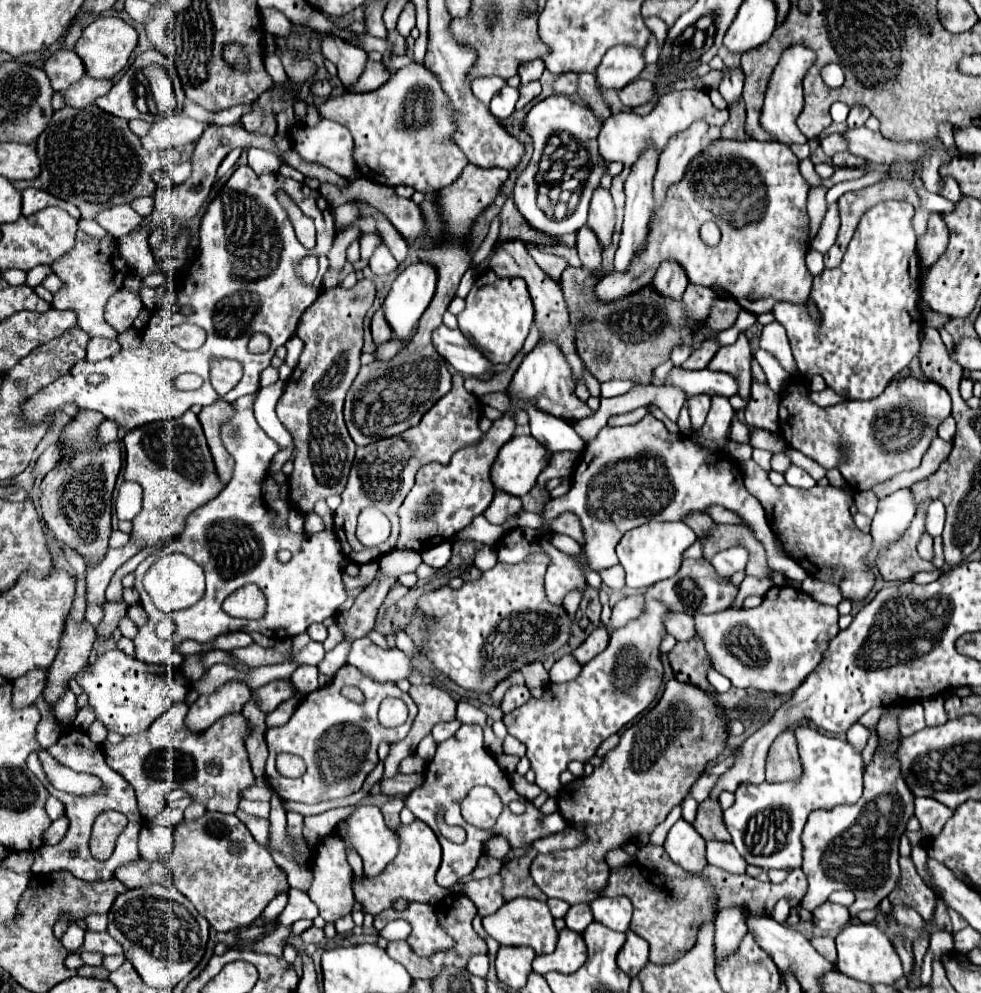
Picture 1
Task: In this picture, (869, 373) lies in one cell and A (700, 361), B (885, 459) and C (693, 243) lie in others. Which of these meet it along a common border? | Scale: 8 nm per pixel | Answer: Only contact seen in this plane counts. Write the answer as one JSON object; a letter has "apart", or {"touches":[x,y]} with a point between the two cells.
{"A":"apart","B":{"touches":[869,398]},"C":{"touches":[794,302]}}

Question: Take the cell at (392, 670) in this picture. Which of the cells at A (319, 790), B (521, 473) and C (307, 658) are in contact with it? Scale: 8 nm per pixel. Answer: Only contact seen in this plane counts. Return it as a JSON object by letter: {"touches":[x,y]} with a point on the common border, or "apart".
{"A":{"touches":[369,675]},"B":"apart","C":"apart"}

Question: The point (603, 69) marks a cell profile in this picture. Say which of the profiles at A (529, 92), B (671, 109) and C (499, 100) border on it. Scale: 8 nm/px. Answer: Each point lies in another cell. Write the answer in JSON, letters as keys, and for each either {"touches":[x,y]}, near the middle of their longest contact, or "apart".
{"A":"apart","B":"apart","C":"apart"}

